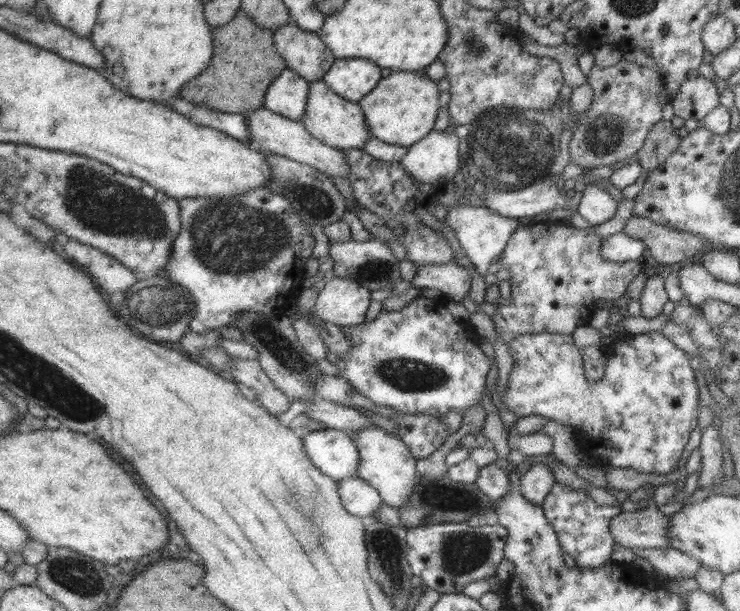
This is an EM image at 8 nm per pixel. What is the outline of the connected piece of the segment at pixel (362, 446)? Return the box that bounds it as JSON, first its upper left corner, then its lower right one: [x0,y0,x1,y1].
[349,425,417,508]

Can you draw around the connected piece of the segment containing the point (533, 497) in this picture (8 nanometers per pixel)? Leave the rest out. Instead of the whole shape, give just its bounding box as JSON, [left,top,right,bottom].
[519,463,558,505]

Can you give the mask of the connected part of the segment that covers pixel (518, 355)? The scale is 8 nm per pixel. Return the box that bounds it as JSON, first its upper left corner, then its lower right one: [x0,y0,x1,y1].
[501,331,697,474]

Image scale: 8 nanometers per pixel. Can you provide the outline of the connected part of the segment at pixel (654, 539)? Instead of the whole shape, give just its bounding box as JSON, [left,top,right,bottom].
[608,500,669,547]

